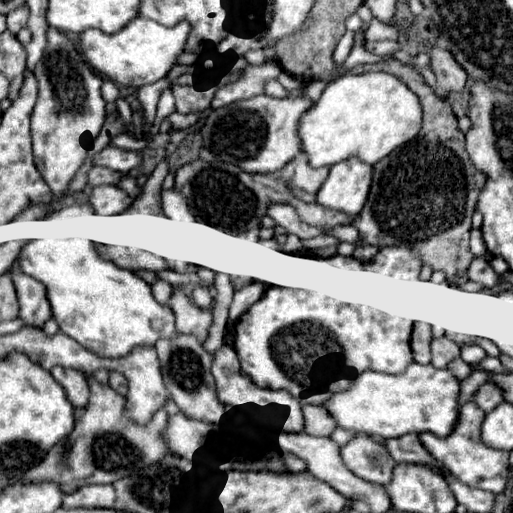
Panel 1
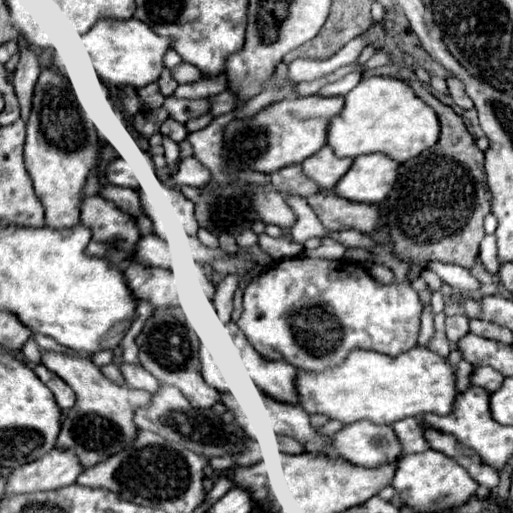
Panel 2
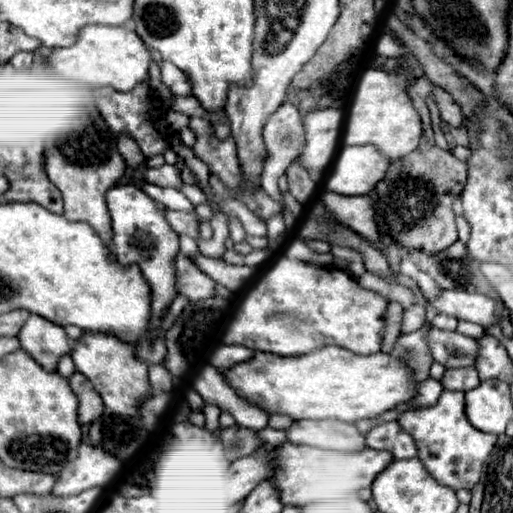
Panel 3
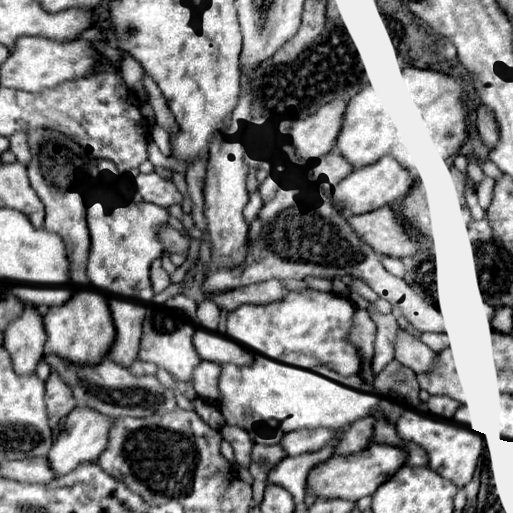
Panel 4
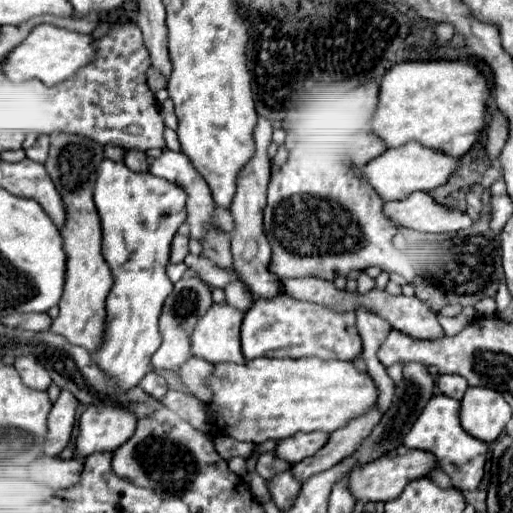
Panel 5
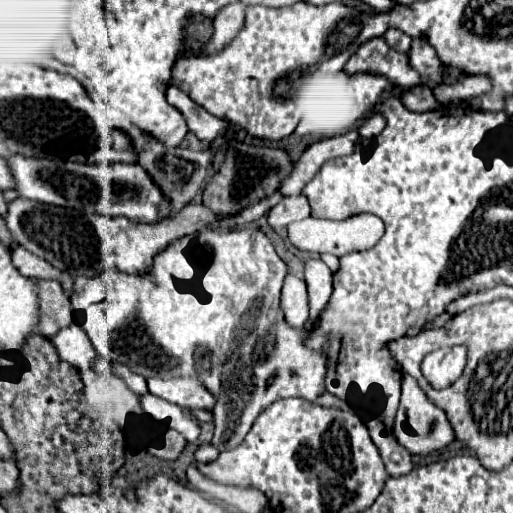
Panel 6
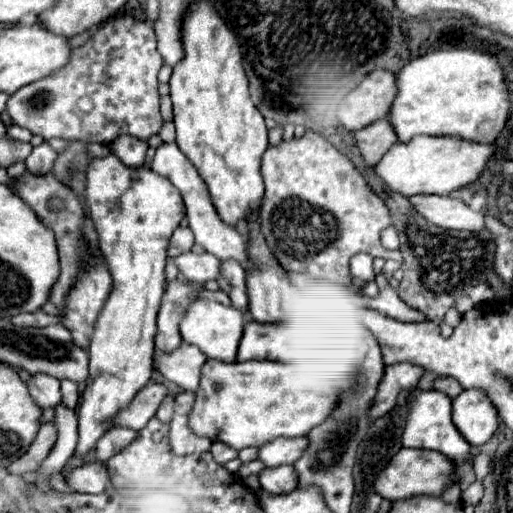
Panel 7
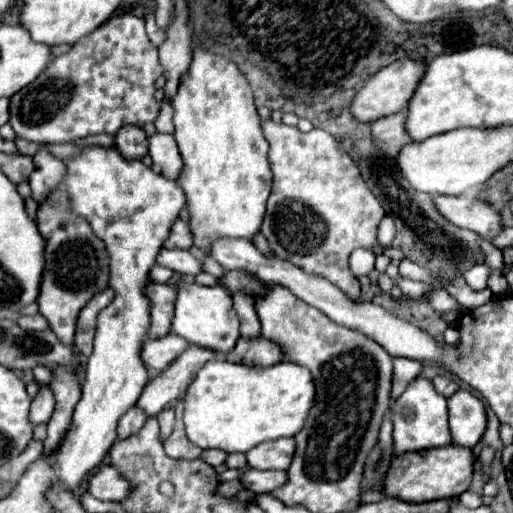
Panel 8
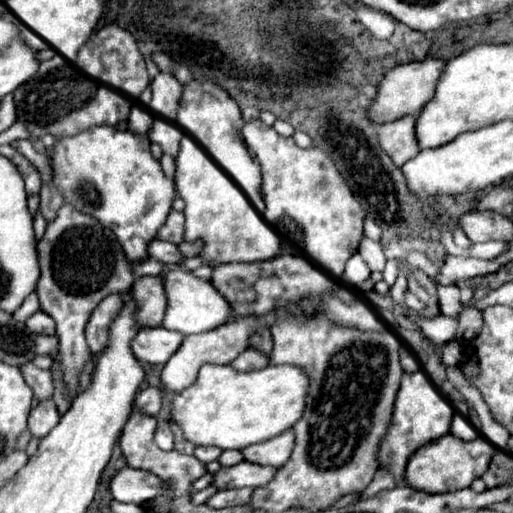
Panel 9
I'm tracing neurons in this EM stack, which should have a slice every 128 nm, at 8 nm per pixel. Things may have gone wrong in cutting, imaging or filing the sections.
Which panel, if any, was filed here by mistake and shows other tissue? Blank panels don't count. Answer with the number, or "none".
6

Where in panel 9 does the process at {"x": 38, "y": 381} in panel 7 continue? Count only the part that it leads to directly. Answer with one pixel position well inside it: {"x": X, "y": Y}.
{"x": 44, "y": 418}

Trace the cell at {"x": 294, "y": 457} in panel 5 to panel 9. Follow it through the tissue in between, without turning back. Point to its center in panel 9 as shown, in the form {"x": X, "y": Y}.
{"x": 275, "y": 452}

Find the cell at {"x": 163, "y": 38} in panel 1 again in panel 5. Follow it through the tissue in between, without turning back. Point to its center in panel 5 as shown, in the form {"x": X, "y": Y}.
{"x": 52, "y": 54}

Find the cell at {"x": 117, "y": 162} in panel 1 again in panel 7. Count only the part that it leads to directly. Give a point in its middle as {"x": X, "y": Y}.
{"x": 223, "y": 241}

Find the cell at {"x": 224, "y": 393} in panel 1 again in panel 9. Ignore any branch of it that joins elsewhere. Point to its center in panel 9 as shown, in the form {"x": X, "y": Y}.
{"x": 193, "y": 305}

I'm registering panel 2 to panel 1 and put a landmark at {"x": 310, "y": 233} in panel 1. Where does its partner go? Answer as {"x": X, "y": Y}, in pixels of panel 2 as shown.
{"x": 318, "y": 237}

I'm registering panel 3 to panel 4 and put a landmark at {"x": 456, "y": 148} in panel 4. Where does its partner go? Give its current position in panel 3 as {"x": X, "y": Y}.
{"x": 434, "y": 141}

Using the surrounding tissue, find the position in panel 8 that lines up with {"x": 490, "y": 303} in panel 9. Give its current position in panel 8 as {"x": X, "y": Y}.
{"x": 498, "y": 294}

